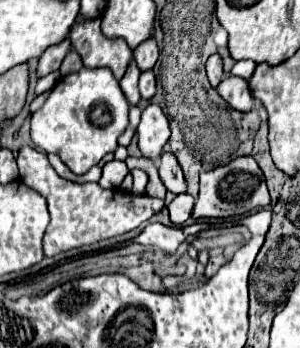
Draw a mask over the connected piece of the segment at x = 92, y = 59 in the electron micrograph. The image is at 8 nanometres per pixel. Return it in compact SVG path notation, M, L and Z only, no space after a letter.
M79 19L77 25L73 25L69 39L75 47L75 51L81 55L85 67L109 67L117 79L121 79L129 67L129 61L133 59L133 51L125 41L107 41L101 33L99 19L83 21Z

